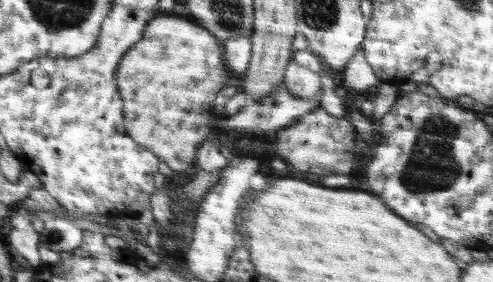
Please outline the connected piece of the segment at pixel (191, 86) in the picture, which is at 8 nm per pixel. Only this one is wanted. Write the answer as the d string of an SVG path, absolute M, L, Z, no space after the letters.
M156 16L144 29L142 38L133 44L123 56L115 72L116 86L123 100L124 126L128 136L144 148L152 151L160 161L165 162L176 174L195 165L198 147L214 132L216 120L214 99L216 94L233 84L236 74L228 71L219 40L207 29L192 24L192 19L176 16Z

